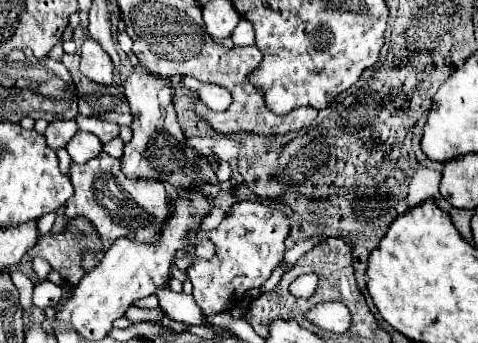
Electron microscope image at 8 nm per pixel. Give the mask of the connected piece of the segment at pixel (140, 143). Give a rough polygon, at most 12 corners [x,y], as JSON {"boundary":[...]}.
{"boundary":[[125,80],[133,138],[127,178],[203,186],[211,168],[185,150],[169,80]]}

